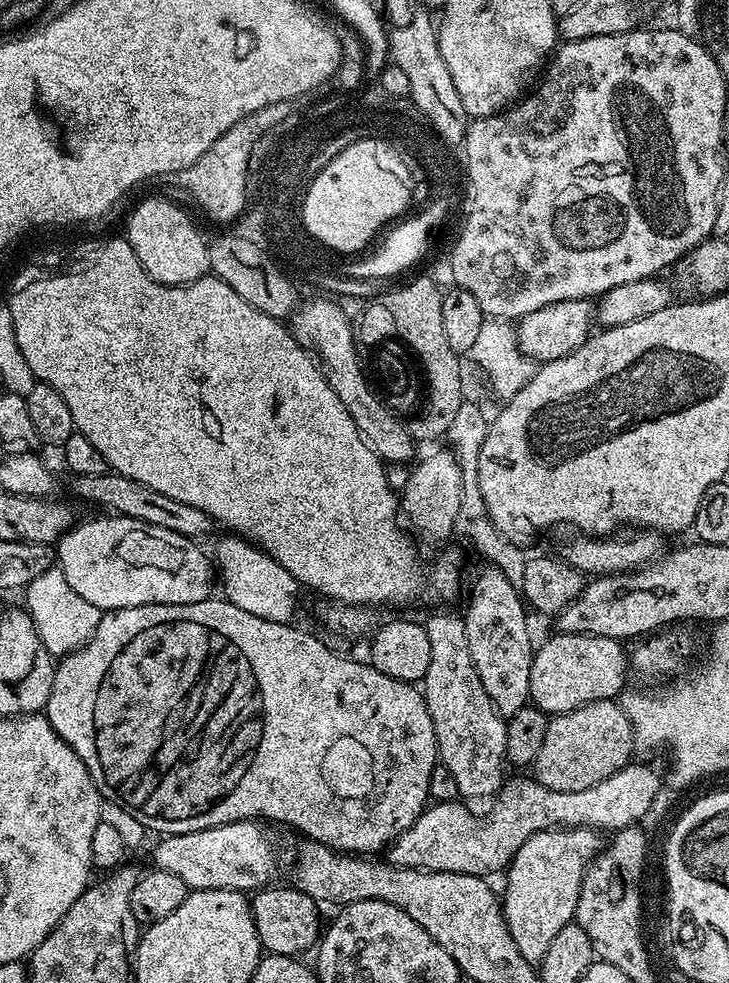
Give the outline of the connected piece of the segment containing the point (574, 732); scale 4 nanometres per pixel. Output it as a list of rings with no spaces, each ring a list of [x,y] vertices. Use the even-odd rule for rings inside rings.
[[[599,700],[578,710],[553,715],[546,726],[546,739],[534,763],[534,778],[550,790],[586,790],[610,774],[618,774],[633,759],[632,727],[624,707],[616,700]]]

